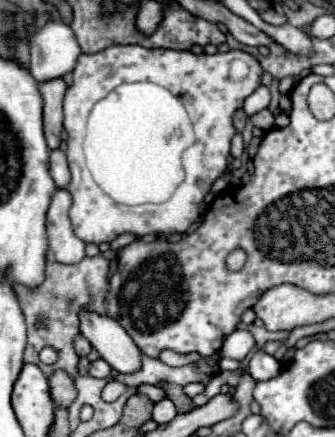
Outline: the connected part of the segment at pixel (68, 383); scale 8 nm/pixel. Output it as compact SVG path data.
M64 370L52 372L48 378L50 382L50 396L58 408L70 408L70 404L76 400L76 384L74 378L68 376Z

